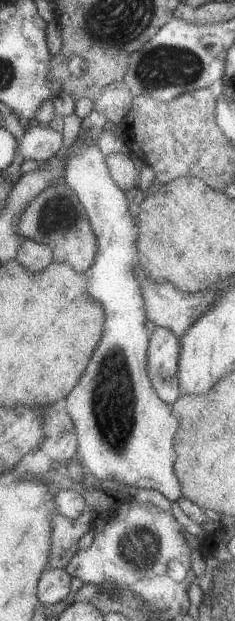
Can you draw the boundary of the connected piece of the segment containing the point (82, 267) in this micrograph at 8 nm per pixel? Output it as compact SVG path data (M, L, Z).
M55 181L40 191L18 219L18 231L24 238L51 248L55 262L68 263L76 272L84 271L93 263L96 237L75 192L63 181Z

